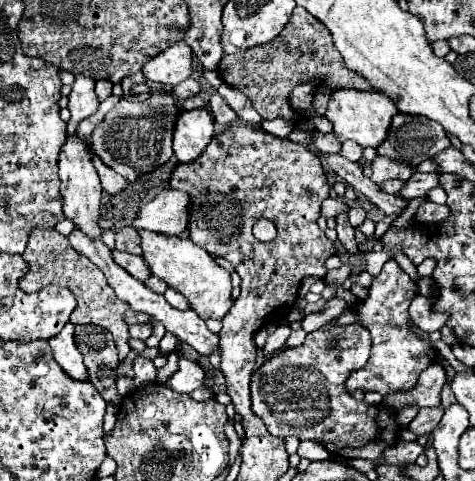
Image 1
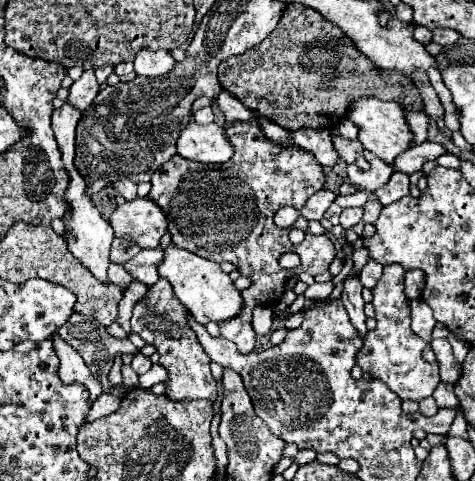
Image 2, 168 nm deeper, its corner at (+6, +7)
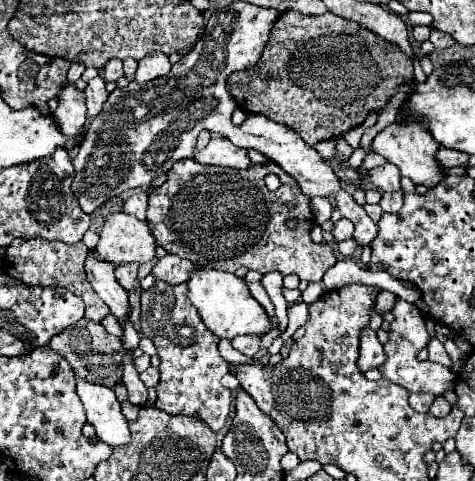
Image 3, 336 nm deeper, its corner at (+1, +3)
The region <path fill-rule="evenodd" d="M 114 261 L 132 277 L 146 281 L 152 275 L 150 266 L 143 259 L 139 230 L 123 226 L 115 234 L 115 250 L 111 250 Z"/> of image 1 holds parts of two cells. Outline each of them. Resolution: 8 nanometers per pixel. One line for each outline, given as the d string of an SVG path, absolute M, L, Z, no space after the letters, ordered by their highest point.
M123 226L115 234L115 250L143 256L139 230Z
M111 250L111 255L114 261L125 269L125 271L128 271L135 279L139 279L143 282L152 275L150 266L147 266L143 256L120 252L118 250Z

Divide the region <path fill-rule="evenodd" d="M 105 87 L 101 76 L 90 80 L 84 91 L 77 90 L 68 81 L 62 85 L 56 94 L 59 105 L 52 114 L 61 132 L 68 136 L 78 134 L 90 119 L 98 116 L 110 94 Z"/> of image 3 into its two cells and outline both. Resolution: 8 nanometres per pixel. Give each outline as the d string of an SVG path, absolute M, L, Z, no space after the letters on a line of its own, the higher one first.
M97 76L88 82L88 86L84 89L86 94L86 116L92 119L102 111L109 92L105 89L106 84L101 76Z
M67 81L56 94L56 99L59 105L52 116L57 121L61 132L66 133L68 136L80 133L81 129L89 123L86 116L85 91L77 90L73 84Z

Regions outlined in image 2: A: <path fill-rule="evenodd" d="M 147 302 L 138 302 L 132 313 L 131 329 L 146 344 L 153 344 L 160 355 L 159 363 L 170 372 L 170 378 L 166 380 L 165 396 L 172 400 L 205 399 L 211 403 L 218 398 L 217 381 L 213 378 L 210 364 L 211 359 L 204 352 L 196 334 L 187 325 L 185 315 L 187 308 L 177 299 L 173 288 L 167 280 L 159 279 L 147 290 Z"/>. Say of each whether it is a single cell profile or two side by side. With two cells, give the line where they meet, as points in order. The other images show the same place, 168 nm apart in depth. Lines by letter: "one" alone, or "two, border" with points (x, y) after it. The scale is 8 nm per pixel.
A: one

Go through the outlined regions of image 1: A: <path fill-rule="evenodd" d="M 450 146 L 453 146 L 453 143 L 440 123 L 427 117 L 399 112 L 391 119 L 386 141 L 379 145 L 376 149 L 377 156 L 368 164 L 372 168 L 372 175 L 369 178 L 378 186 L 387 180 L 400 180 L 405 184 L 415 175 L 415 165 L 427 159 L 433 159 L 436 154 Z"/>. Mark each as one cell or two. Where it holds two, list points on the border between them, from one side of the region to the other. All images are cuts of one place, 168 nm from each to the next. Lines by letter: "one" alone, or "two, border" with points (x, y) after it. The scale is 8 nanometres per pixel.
A: two, border (377, 155), (385, 155), (396, 161), (405, 161), (413, 166)

